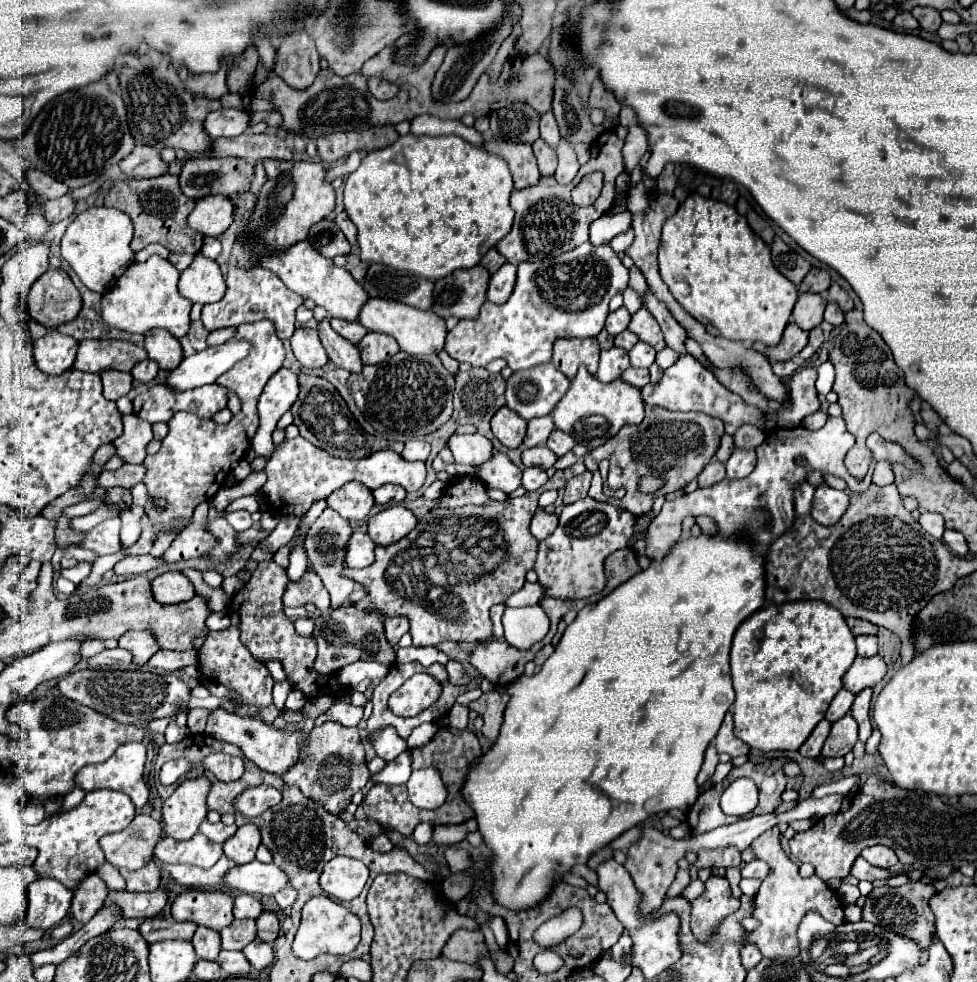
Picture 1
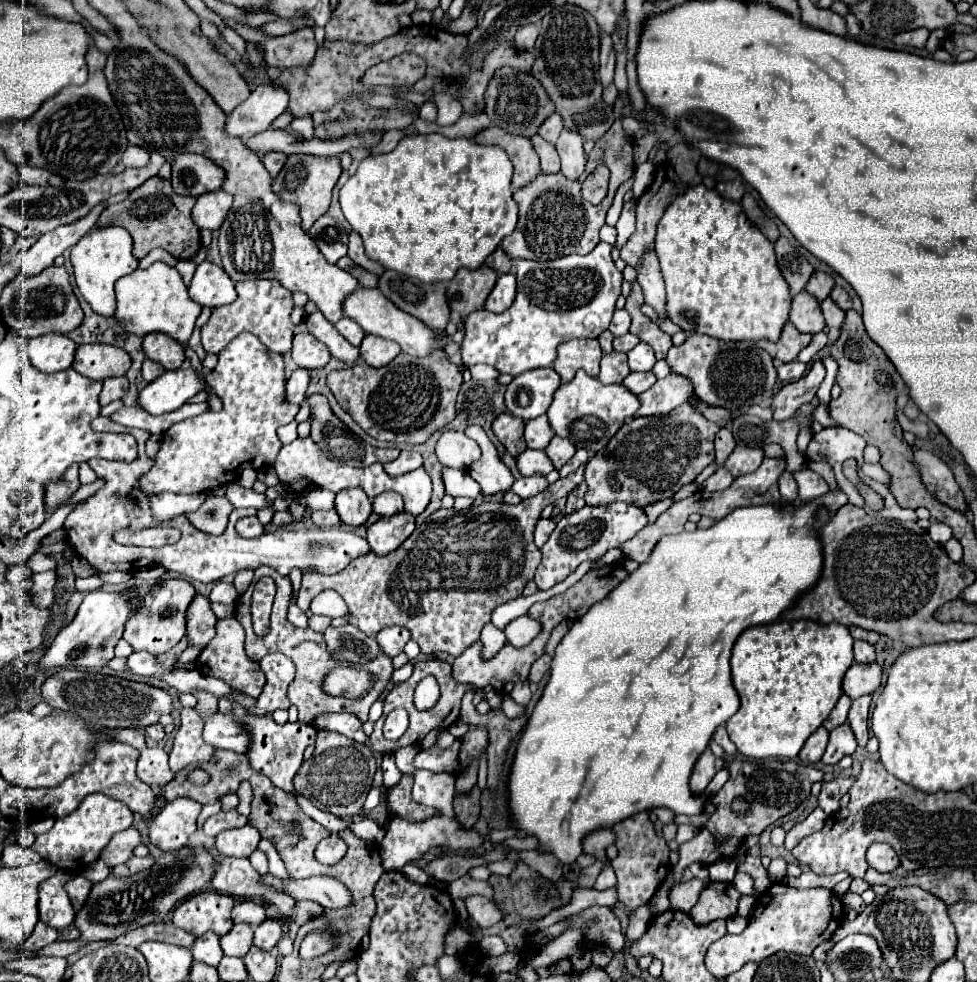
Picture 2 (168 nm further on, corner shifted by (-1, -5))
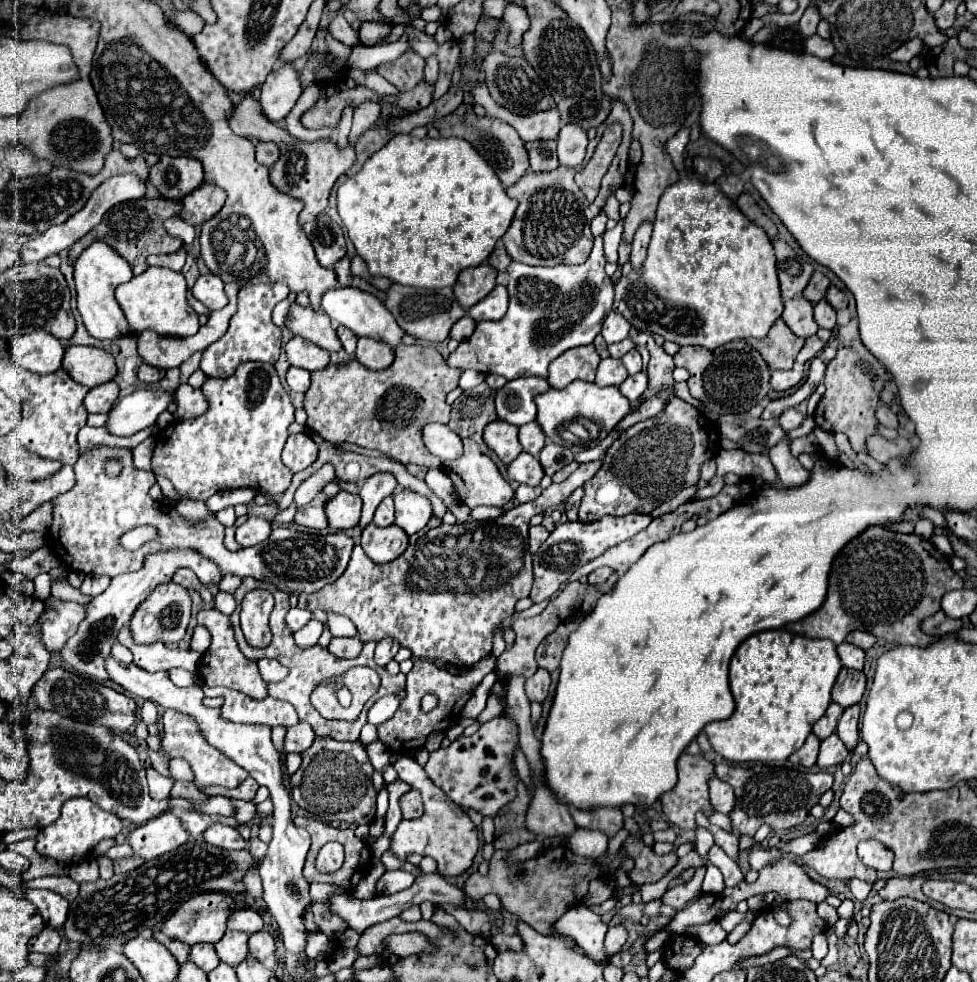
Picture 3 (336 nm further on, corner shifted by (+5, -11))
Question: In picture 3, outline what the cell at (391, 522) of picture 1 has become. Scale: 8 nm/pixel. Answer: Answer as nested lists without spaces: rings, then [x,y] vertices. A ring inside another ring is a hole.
[[[368,524],[362,532],[360,544],[368,558],[372,558],[378,564],[386,564],[386,562],[396,560],[408,548],[408,536],[396,524],[386,526],[386,528]]]

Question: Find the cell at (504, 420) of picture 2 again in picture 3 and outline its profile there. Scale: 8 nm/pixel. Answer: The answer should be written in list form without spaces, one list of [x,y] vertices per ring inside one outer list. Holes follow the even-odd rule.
[[[494,420],[484,428],[484,442],[504,464],[510,464],[522,452],[518,428],[504,420]]]

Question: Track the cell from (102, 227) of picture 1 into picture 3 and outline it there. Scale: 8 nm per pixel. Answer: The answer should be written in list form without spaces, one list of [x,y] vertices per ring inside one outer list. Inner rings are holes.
[[[94,242],[76,260],[74,282],[76,282],[76,292],[78,292],[78,312],[84,320],[84,326],[90,332],[90,336],[94,336],[98,340],[118,340],[122,336],[128,336],[130,326],[128,326],[128,320],[126,320],[122,308],[118,306],[118,302],[114,298],[114,290],[116,290],[116,286],[128,282],[132,276],[134,274],[132,274],[130,264],[126,264],[126,260],[116,250],[106,246],[104,242]]]

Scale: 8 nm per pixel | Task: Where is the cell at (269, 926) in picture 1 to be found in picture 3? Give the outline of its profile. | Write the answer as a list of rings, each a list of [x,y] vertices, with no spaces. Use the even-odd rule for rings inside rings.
[[[260,930],[260,932],[256,932],[256,934],[250,936],[248,948],[250,948],[250,956],[254,956],[256,960],[262,962],[262,960],[268,958],[270,954],[274,954],[276,942],[274,942],[274,938],[272,938],[266,930]]]

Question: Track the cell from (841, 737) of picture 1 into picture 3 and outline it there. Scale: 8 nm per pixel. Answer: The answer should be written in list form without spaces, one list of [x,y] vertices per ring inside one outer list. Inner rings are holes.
[[[838,734],[828,736],[826,740],[822,740],[820,744],[820,754],[818,754],[818,766],[820,768],[828,768],[828,766],[840,766],[846,758],[848,758],[848,748],[844,746],[844,742],[838,738]]]

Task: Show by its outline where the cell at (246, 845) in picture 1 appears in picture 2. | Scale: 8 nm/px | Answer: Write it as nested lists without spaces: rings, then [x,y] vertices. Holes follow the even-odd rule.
[[[244,826],[238,830],[224,830],[216,836],[216,848],[224,856],[232,858],[250,858],[250,854],[258,848],[260,832],[252,826]]]

